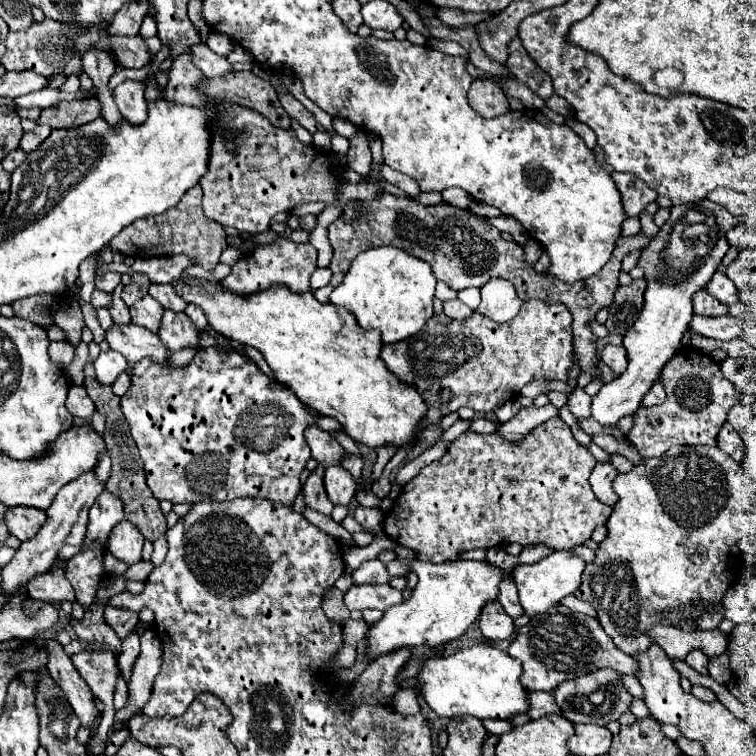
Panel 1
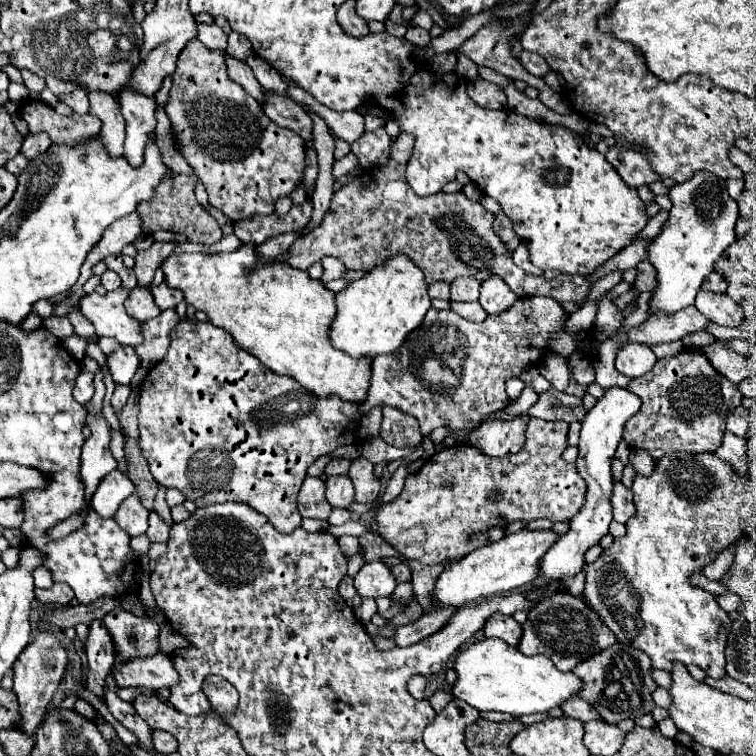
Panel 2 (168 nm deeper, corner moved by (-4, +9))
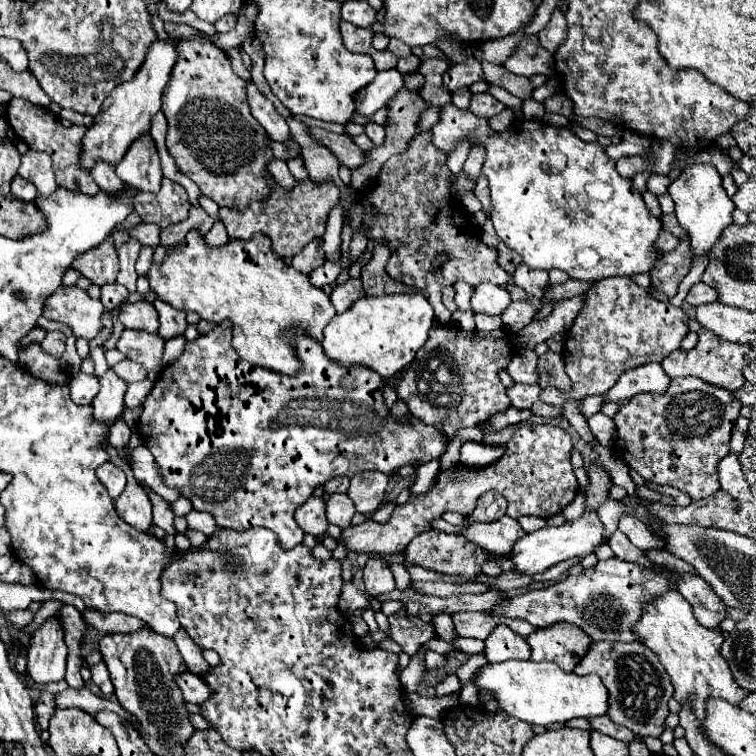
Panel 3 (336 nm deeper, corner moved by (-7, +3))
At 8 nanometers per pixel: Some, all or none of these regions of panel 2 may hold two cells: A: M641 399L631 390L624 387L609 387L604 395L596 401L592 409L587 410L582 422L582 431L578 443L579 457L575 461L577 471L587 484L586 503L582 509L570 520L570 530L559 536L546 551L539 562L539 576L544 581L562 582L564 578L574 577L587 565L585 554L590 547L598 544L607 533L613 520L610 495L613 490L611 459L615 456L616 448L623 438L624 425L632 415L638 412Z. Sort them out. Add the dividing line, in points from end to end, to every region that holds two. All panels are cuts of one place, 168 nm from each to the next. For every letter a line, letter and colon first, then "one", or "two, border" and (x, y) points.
A: one

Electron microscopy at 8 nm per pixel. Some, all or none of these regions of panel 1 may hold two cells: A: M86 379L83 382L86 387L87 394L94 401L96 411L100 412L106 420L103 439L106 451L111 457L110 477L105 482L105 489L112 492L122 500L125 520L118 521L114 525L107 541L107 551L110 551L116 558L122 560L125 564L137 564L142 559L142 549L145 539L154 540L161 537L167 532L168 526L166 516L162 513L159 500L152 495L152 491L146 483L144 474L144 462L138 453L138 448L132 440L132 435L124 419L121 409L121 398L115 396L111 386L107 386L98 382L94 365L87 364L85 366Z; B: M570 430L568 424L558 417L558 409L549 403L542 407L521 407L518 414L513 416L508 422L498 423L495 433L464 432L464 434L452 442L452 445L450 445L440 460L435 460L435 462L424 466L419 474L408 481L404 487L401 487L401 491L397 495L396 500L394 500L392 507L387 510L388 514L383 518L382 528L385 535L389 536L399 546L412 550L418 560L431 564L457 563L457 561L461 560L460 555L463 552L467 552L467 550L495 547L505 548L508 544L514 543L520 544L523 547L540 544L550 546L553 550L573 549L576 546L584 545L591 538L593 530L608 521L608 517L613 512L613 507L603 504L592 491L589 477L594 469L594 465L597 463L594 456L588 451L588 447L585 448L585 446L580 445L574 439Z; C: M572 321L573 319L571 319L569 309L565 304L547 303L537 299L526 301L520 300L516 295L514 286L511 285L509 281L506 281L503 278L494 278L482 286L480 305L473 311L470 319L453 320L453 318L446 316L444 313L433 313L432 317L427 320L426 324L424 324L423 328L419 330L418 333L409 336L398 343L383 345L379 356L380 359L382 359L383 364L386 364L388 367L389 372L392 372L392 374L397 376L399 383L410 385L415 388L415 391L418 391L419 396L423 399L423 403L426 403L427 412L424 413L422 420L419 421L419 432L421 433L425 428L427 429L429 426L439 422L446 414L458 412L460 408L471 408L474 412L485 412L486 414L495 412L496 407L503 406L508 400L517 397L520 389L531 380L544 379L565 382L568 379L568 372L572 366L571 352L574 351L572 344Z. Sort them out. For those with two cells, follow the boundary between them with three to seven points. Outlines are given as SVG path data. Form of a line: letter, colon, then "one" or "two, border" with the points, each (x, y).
A: two, border (125, 520), (128, 519), (144, 539)
B: two, border (557, 416), (549, 417), (536, 425), (515, 445), (512, 445), (495, 433)
C: two, border (523, 301), (517, 312), (507, 321), (494, 321), (474, 311)

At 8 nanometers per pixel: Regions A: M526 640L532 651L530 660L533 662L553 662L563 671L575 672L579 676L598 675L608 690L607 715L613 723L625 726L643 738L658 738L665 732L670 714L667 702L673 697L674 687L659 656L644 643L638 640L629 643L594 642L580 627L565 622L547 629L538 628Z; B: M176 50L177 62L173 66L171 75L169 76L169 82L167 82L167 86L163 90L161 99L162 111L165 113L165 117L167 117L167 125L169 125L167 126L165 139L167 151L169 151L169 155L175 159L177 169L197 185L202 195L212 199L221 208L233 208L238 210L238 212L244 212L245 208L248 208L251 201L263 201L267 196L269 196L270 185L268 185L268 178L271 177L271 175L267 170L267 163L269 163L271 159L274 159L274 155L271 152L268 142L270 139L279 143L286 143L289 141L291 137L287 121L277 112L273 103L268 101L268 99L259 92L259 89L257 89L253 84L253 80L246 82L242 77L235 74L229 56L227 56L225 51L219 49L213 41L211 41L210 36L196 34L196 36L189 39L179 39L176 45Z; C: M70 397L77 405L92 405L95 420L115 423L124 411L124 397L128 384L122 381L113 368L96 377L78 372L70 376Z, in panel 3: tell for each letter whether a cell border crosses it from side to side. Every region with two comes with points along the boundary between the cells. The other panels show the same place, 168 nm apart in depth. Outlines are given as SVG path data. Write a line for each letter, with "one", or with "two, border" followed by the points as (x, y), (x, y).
A: two, border (593, 641), (572, 669), (573, 671)
B: two, border (246, 82), (245, 93), (249, 110), (270, 138)
C: two, border (98, 377), (99, 387), (91, 401), (92, 404)

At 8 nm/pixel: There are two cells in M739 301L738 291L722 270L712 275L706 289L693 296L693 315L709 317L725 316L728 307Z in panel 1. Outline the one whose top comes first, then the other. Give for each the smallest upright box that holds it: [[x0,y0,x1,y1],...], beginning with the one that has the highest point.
[[706,270,739,307],[693,289,728,317]]

